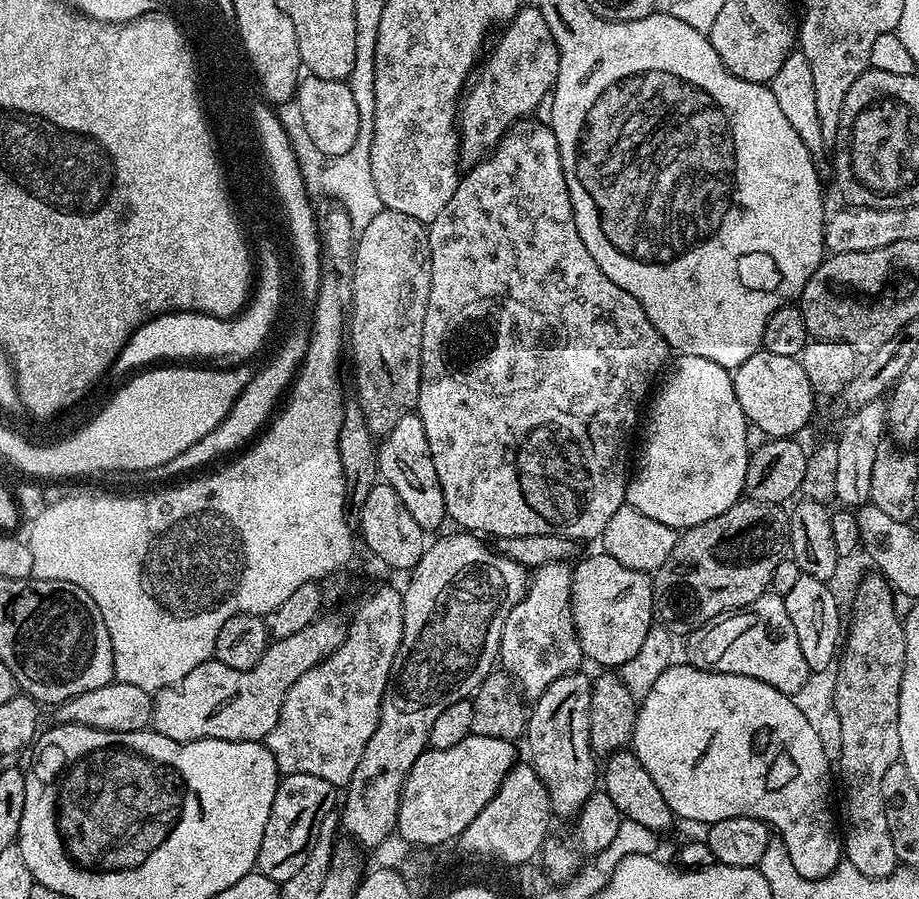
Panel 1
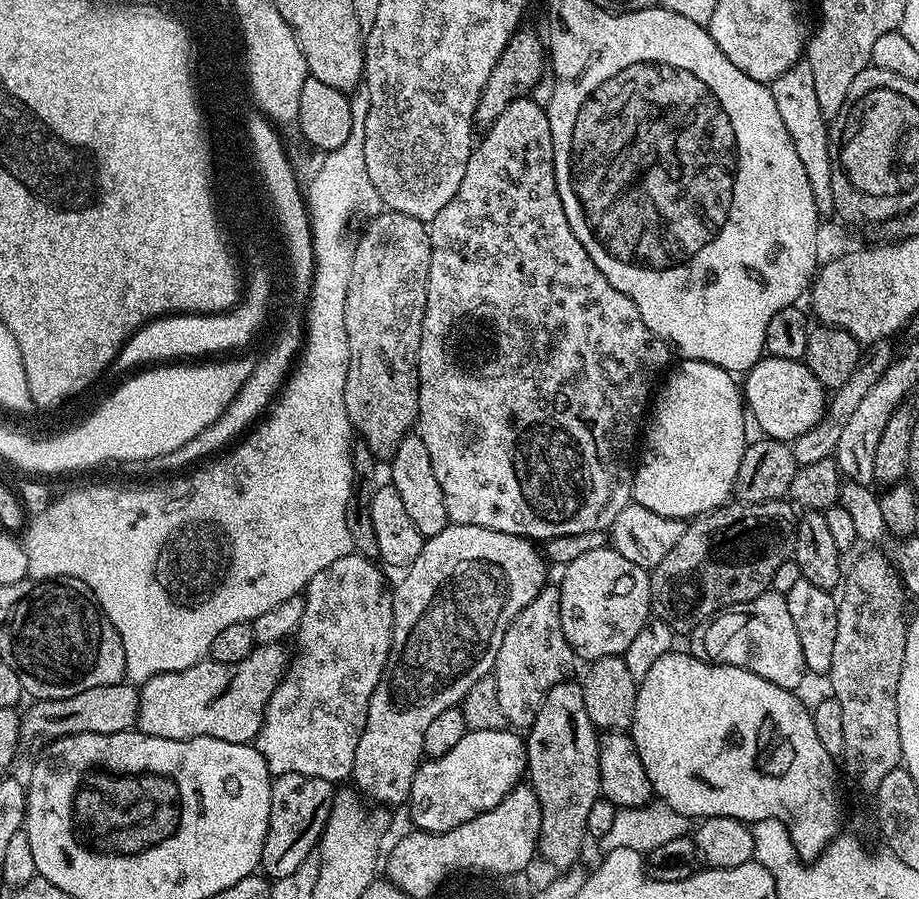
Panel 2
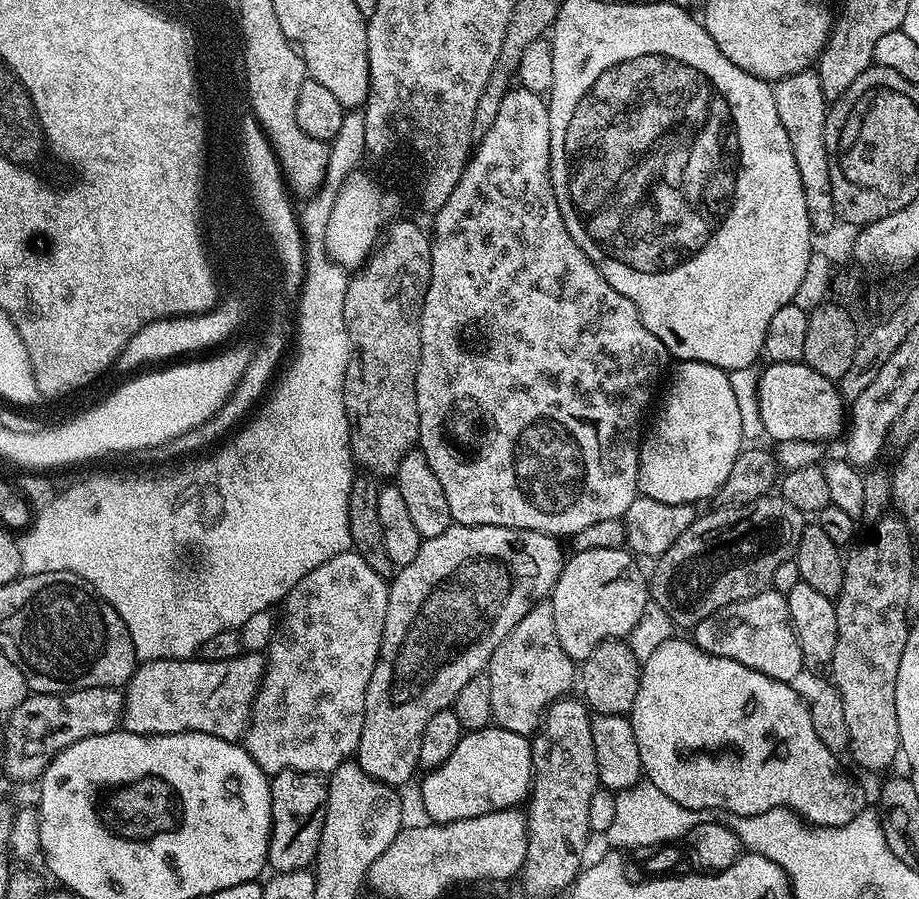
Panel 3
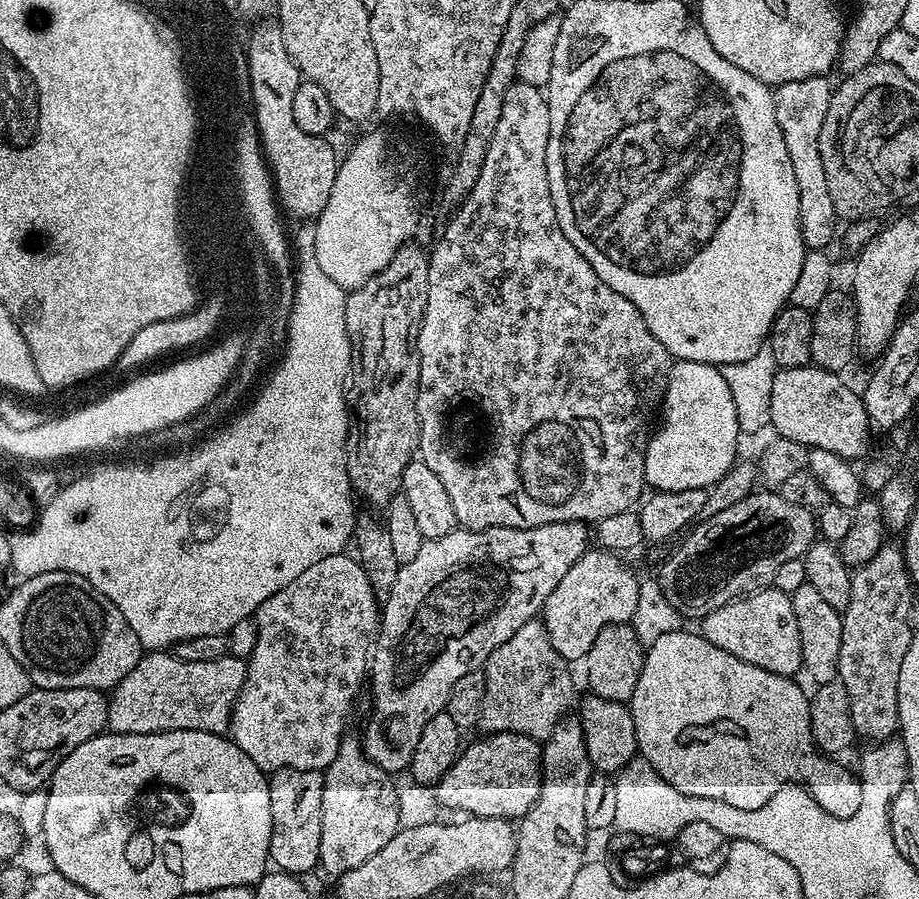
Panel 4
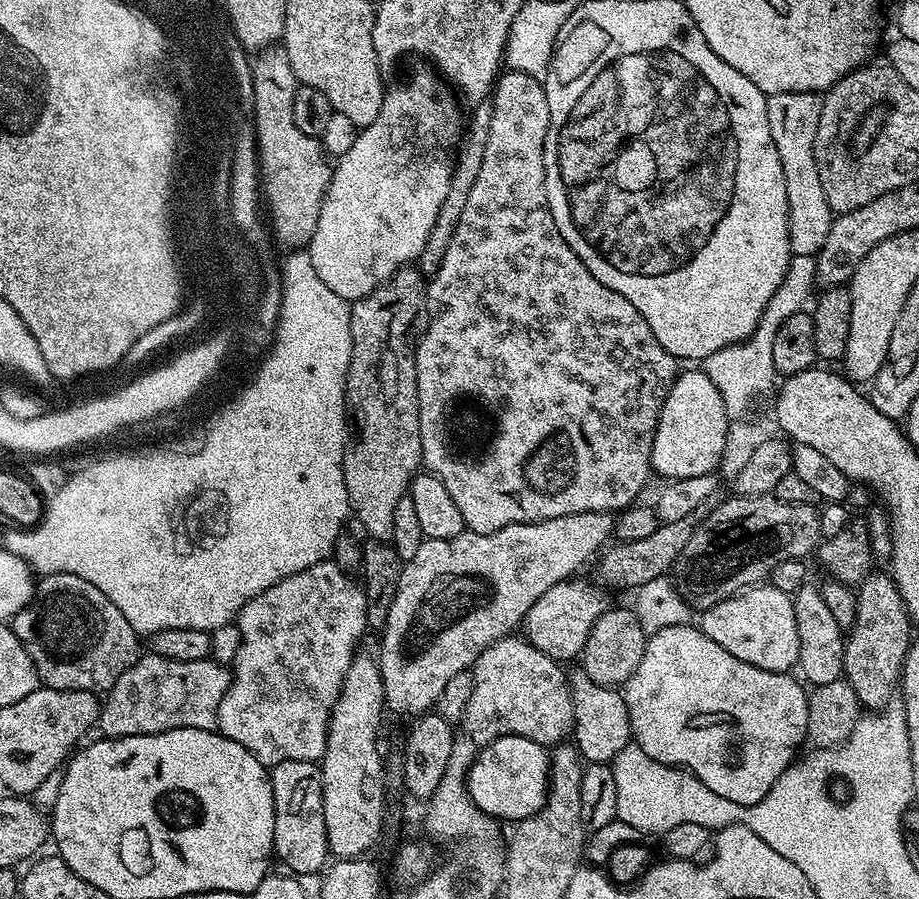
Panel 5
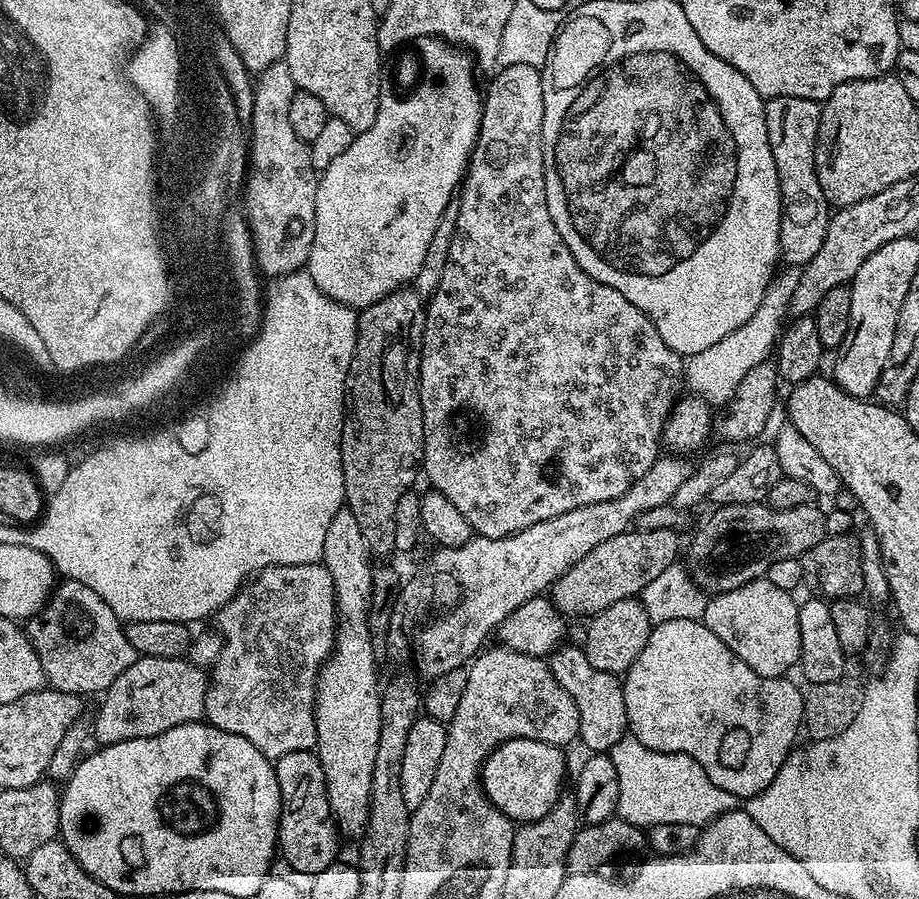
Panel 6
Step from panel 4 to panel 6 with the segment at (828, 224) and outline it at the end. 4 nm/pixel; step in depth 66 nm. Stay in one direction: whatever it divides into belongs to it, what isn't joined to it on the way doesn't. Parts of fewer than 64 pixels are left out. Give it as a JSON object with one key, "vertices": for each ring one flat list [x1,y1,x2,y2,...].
{"vertices":[[773,96,765,103,766,134,770,138,770,150,774,158,774,166,780,179,782,194,782,218,780,219,780,255,788,266,803,266,818,254,822,247,822,238,826,238,826,230,830,219,830,205,822,194,822,186,818,186,818,174,814,154,816,153,816,135,820,125,821,105,810,98,786,98]]}

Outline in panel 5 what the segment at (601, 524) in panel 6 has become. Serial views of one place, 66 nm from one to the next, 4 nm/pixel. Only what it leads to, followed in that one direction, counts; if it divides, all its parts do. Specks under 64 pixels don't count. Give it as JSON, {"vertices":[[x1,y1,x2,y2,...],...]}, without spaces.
{"vertices":[[587,512,533,524,511,524,490,534,465,530,453,539,426,538,414,557,401,567,398,590,382,630,384,637,380,640,378,663,387,711,401,712,411,718,427,713,454,674,469,671,486,646,513,635,523,625,530,606,534,606,550,586,575,577,579,573,576,571,592,555,595,557,613,536,613,513]]}

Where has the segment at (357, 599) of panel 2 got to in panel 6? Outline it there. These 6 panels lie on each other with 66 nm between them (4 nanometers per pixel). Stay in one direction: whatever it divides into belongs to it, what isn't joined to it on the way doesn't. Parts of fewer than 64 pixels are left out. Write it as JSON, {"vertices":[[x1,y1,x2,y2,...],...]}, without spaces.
{"vertices":[[322,562,314,564,279,564,263,568,256,573,247,584,242,585,222,606,218,613,218,631,224,640,222,654,218,654,216,663,210,669,210,683,208,686,208,697,204,714,207,723,213,724,218,730,226,730,230,734,238,734,246,738,246,742,251,742,253,746,258,746,262,754,269,760,275,762,282,758,282,754,291,752,311,752,316,746,316,679,320,677,320,668,332,655,336,647,336,625,338,623,338,613,336,610,336,595,334,594,334,582,330,578,330,570]]}

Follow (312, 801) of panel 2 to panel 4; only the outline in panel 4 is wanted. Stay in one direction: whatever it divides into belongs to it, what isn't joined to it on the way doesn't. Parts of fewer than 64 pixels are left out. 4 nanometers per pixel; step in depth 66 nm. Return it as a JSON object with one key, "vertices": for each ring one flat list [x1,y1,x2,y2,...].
{"vertices":[[283,768,271,773,270,834,271,863,281,872,301,874,314,869,320,862,320,839,322,838,322,790,324,778,319,772,307,772,297,768]]}

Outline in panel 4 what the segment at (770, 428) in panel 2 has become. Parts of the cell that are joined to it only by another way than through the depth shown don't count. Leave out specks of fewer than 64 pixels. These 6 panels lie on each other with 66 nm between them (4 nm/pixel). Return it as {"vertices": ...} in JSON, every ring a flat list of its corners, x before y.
{"vertices":[[809,366,806,368,781,368,777,371,770,390,771,427,776,436,790,438,795,444,803,444,805,448,821,448,830,450,830,454,838,454,845,458,864,456,868,452,868,432,870,425,864,397,859,391,844,385,843,375,827,372,824,368]]}

